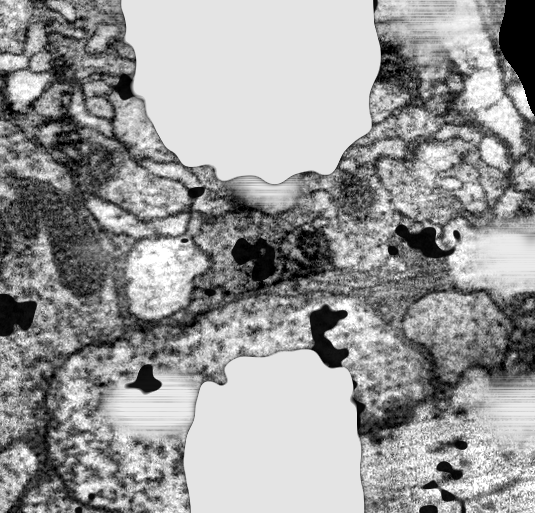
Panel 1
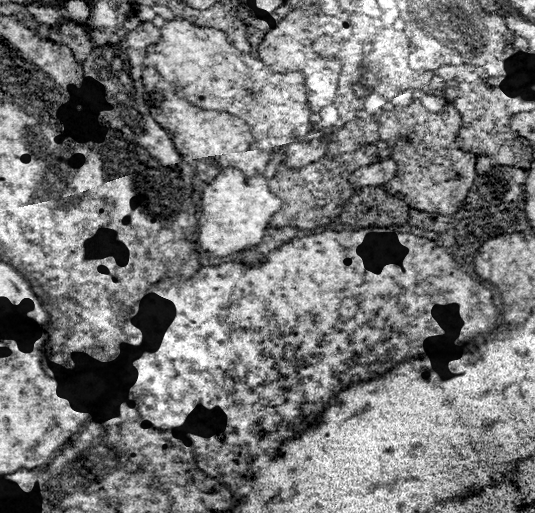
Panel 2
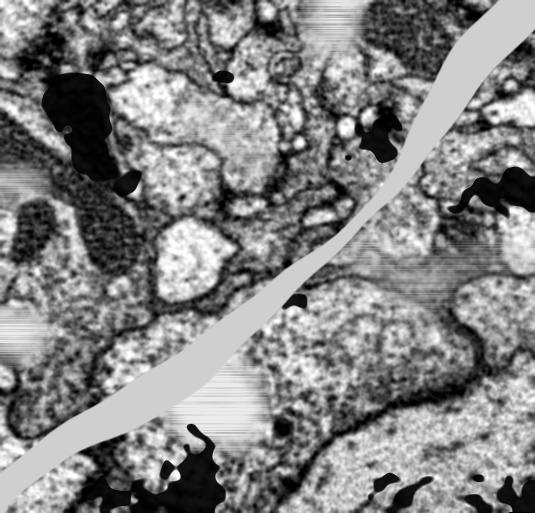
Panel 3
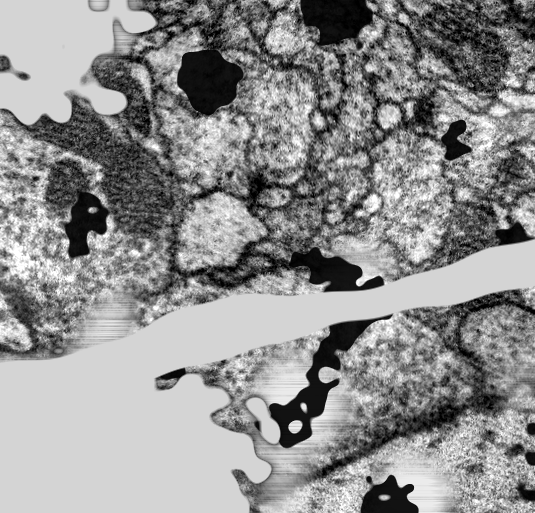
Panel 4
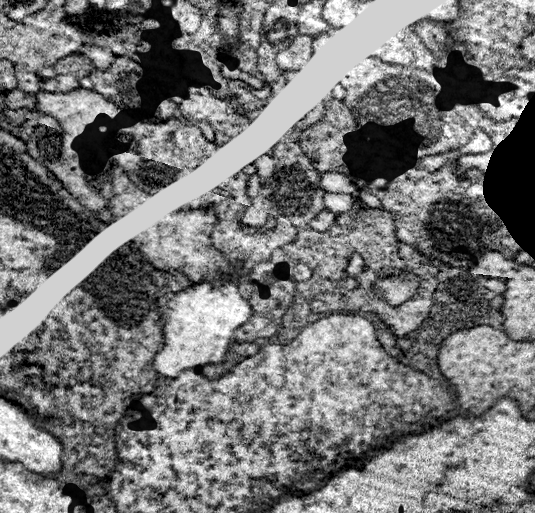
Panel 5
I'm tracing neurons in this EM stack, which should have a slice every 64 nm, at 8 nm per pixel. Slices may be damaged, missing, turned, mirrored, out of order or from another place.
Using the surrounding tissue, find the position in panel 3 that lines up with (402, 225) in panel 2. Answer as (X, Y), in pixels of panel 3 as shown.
(372, 273)

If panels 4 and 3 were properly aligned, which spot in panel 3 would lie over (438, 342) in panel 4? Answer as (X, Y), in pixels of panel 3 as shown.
(432, 321)

